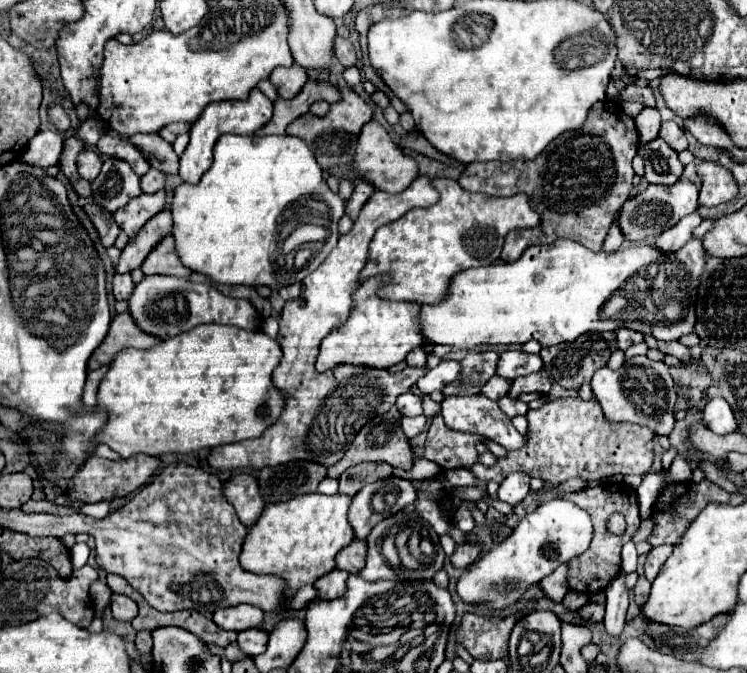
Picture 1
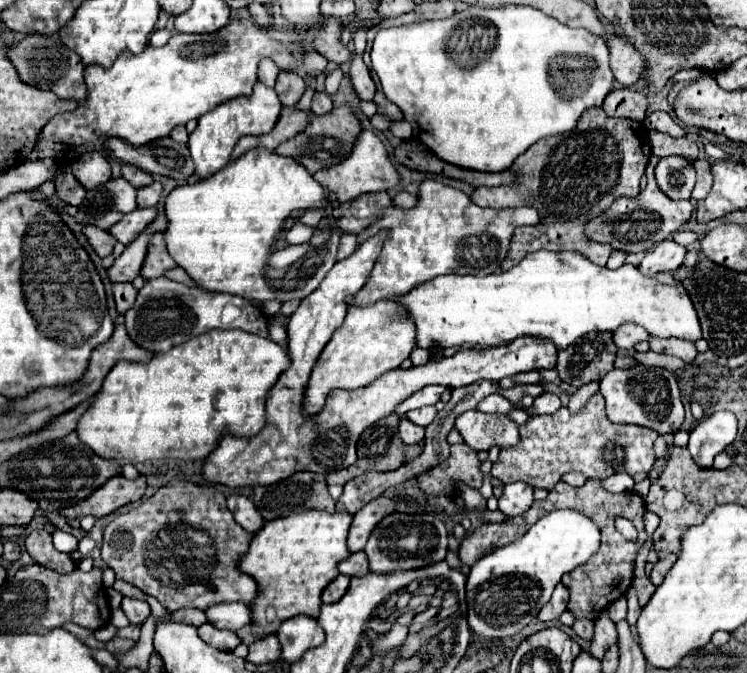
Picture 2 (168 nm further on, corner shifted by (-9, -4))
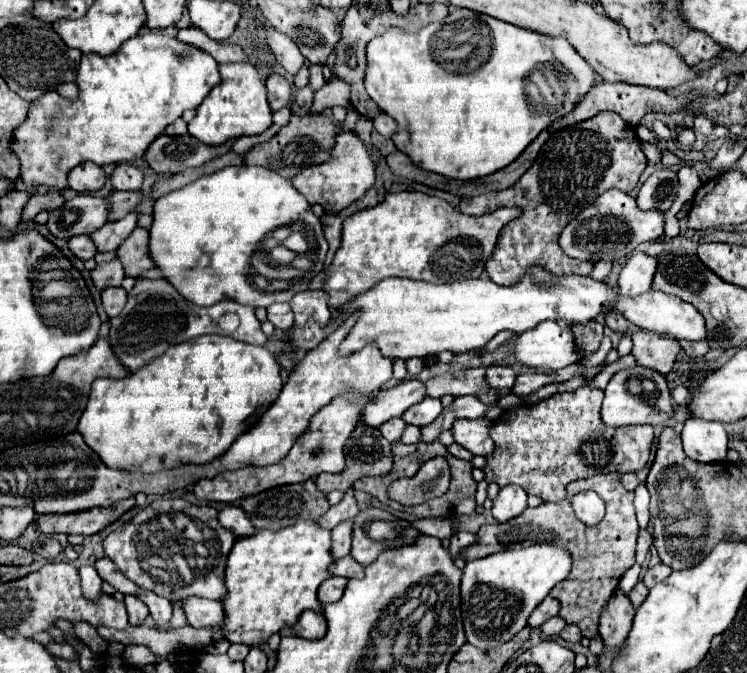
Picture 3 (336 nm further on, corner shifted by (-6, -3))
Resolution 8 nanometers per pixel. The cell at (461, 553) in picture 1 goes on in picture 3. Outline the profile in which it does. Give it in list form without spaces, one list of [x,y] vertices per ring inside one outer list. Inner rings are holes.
[[[596,474],[592,478],[586,480],[576,480],[572,484],[568,484],[568,498],[564,498],[562,502],[544,502],[538,508],[526,508],[518,518],[506,522],[506,524],[486,524],[480,528],[478,532],[478,544],[464,548],[466,560],[474,560],[474,558],[484,558],[488,554],[506,550],[506,548],[518,548],[518,546],[528,546],[528,544],[560,544],[560,548],[568,550],[572,556],[572,570],[568,574],[568,578],[564,578],[560,584],[556,584],[556,588],[552,588],[550,596],[554,596],[560,602],[560,618],[566,620],[566,624],[576,624],[582,634],[586,638],[596,638],[598,636],[598,616],[602,606],[606,604],[606,600],[614,594],[620,578],[624,576],[624,572],[634,564],[634,556],[636,556],[636,538],[638,538],[638,522],[636,522],[636,512],[634,512],[634,492],[624,490],[624,486],[620,484],[620,474]],[[580,490],[594,490],[604,502],[606,502],[606,516],[598,526],[586,526],[582,524],[570,504],[570,498],[574,494],[578,494]]]

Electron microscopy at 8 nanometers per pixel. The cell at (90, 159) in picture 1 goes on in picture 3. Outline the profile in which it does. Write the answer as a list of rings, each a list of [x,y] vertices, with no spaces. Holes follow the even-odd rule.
[[[84,162],[70,172],[68,184],[78,194],[92,194],[92,192],[98,192],[106,184],[106,174],[98,164]]]

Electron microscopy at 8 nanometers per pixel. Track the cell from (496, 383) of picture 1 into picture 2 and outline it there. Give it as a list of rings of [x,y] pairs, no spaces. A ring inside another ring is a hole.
[[[491,393],[487,395],[479,405],[477,405],[479,411],[485,411],[485,413],[511,413],[515,407],[511,401],[507,401],[503,395],[499,393]]]

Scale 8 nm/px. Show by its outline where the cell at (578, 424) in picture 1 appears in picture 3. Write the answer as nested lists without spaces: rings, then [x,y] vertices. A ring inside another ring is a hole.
[[[582,386],[574,392],[556,392],[550,398],[536,404],[520,404],[502,410],[502,416],[492,422],[490,436],[496,444],[494,452],[486,456],[484,464],[484,480],[496,482],[498,486],[516,484],[524,488],[526,494],[540,496],[544,502],[560,502],[566,496],[566,486],[572,480],[588,478],[594,474],[626,474],[642,470],[648,462],[654,428],[652,426],[624,426],[612,428],[606,426],[600,418],[600,404],[604,392],[600,388]]]

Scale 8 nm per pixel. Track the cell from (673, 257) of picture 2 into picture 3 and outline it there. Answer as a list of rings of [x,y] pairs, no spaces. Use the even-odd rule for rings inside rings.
[[[636,252],[628,258],[618,276],[618,292],[622,296],[640,296],[650,290],[656,272],[656,258]]]

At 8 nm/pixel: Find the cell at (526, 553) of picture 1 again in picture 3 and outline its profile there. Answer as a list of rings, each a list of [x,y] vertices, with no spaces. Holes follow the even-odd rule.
[[[554,544],[510,548],[480,560],[466,562],[462,570],[462,624],[466,642],[490,650],[510,642],[524,626],[534,608],[570,572],[570,554]]]

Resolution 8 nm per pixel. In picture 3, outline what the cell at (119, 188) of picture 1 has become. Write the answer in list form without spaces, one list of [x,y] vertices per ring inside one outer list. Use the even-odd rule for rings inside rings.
[[[80,194],[66,200],[62,208],[50,212],[48,230],[56,238],[72,238],[78,234],[92,234],[108,222],[108,202],[92,194]]]

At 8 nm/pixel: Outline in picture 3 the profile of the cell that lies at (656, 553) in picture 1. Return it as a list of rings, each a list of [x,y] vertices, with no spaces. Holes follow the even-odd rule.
[[[658,564],[658,566],[654,566],[654,568],[650,568],[648,572],[646,572],[646,576],[644,576],[644,584],[646,584],[646,588],[652,588],[654,584],[658,584],[658,582],[664,582],[668,576],[670,576],[670,568],[666,566],[666,564]]]

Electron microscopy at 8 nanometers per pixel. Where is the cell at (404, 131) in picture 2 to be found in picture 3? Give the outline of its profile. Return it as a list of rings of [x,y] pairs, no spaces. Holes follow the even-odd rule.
[[[380,112],[380,116],[374,118],[374,128],[376,128],[384,138],[392,138],[392,134],[396,132],[396,122],[394,122],[388,114]]]

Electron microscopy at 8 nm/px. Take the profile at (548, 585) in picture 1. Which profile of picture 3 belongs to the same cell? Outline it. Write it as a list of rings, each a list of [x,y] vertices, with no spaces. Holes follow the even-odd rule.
[[[552,596],[544,598],[544,602],[530,614],[528,626],[532,626],[532,628],[542,626],[546,620],[554,618],[558,614],[558,610],[560,610],[560,602],[556,602],[556,598],[552,598]]]

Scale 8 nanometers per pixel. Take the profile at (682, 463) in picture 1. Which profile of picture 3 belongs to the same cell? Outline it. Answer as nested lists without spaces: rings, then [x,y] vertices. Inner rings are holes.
[[[688,418],[682,430],[684,450],[698,462],[724,462],[728,452],[728,434],[722,422]]]

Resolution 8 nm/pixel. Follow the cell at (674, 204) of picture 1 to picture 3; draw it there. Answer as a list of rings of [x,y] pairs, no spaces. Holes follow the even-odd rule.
[[[608,190],[596,198],[594,204],[584,208],[560,232],[558,244],[564,254],[578,260],[616,260],[630,254],[642,242],[656,240],[664,234],[664,214],[650,210],[642,212],[636,200],[620,190]]]

